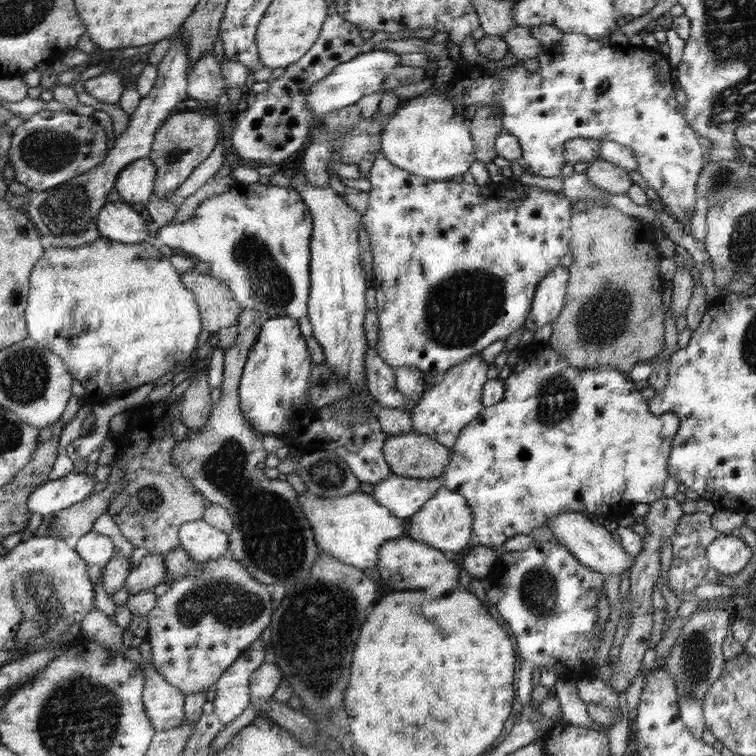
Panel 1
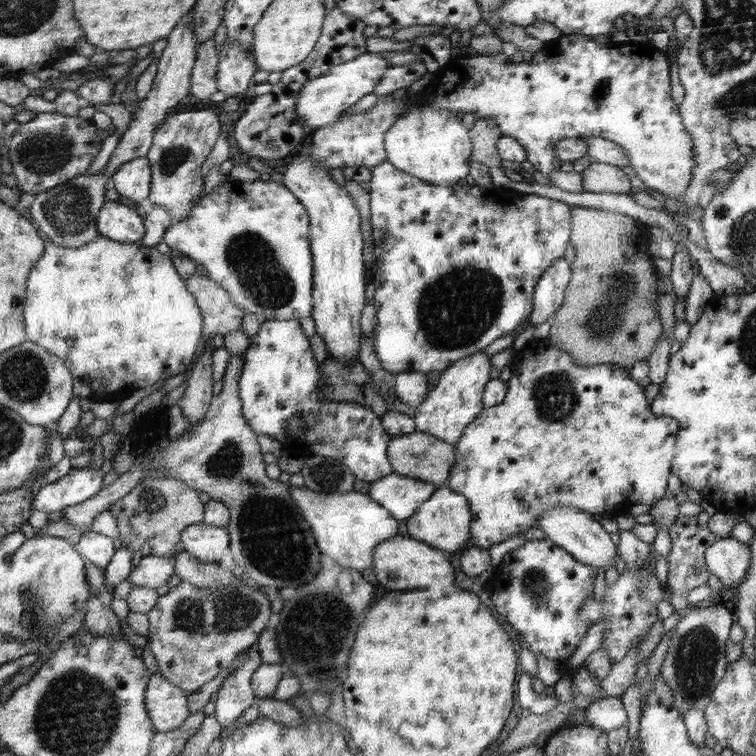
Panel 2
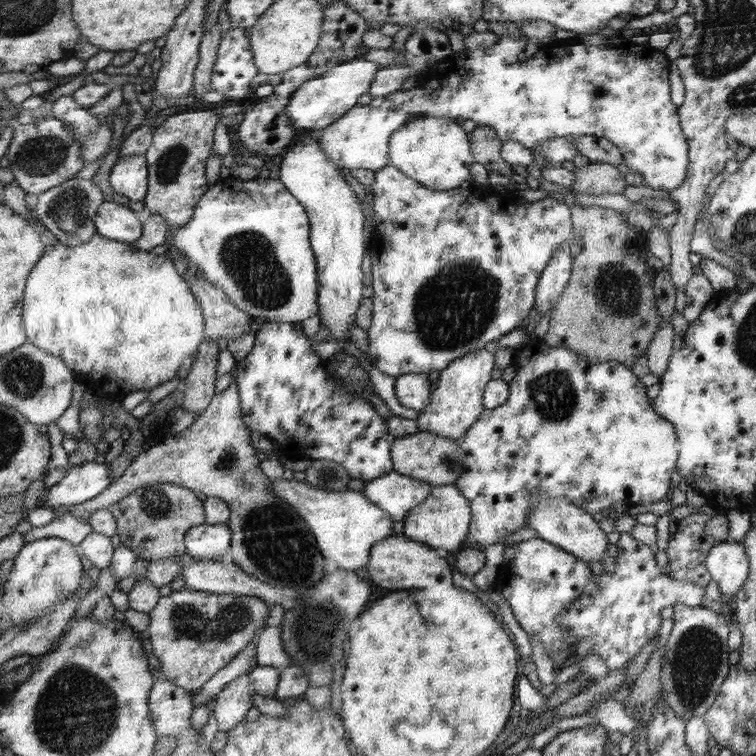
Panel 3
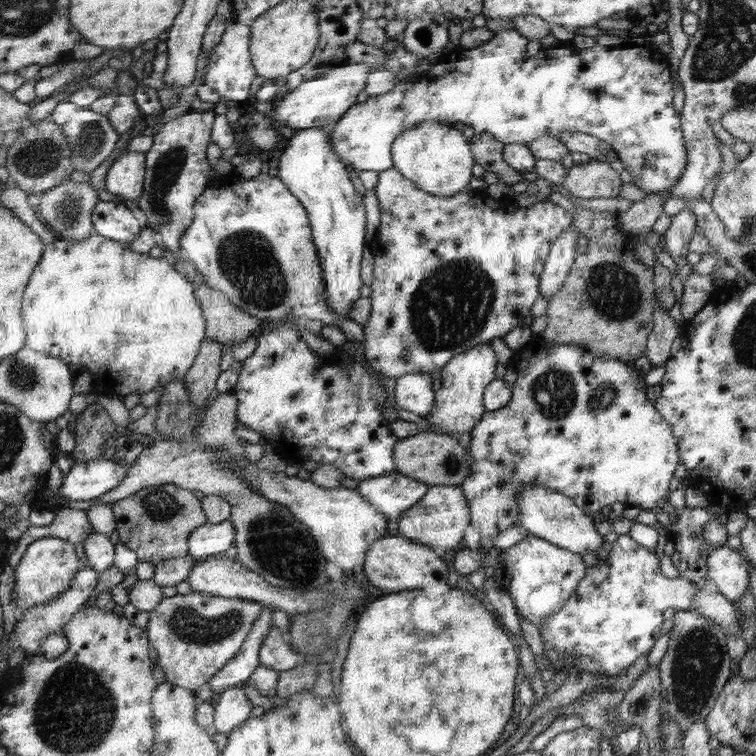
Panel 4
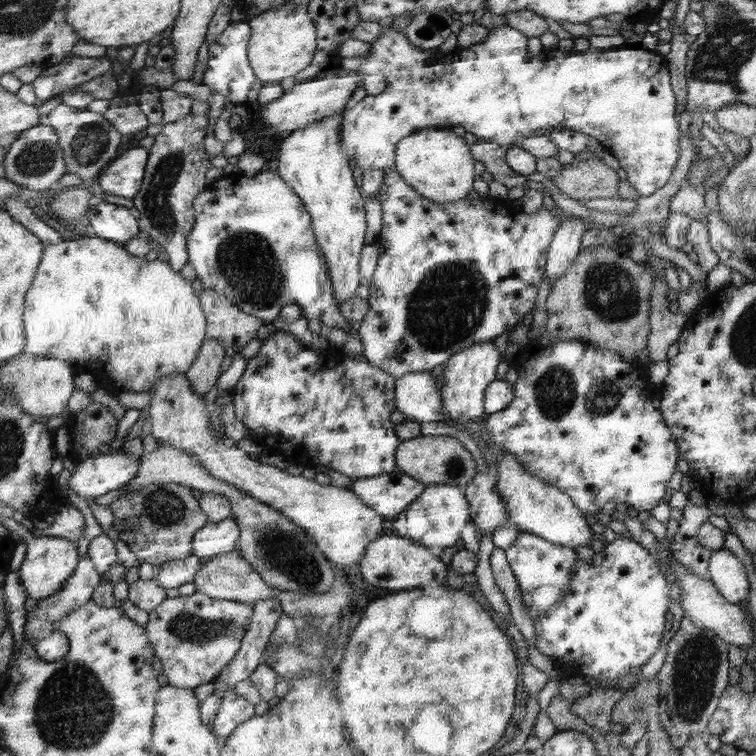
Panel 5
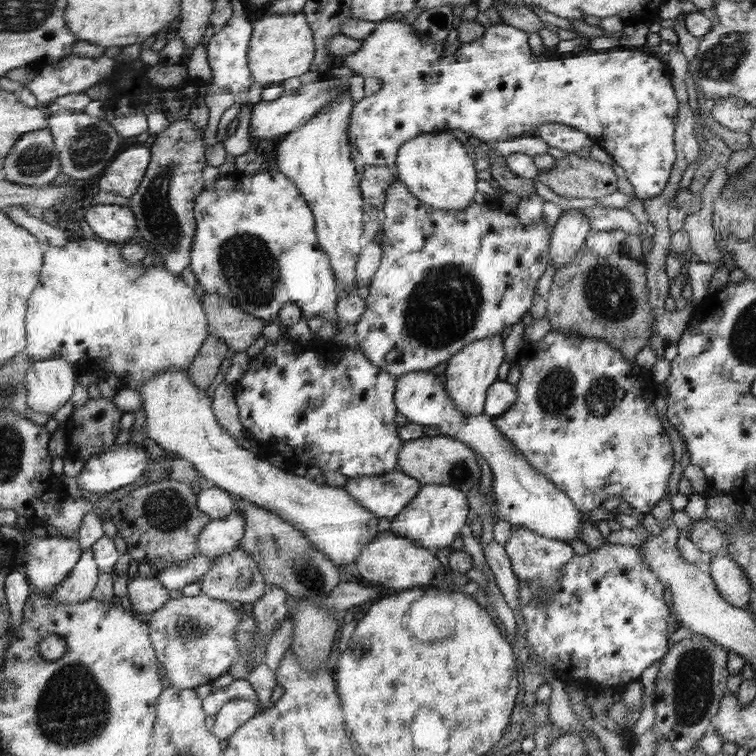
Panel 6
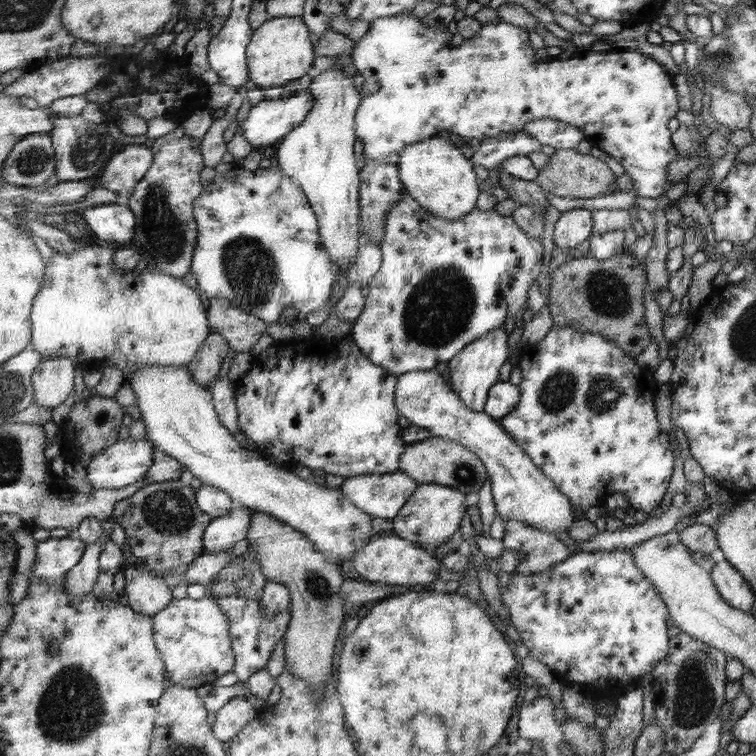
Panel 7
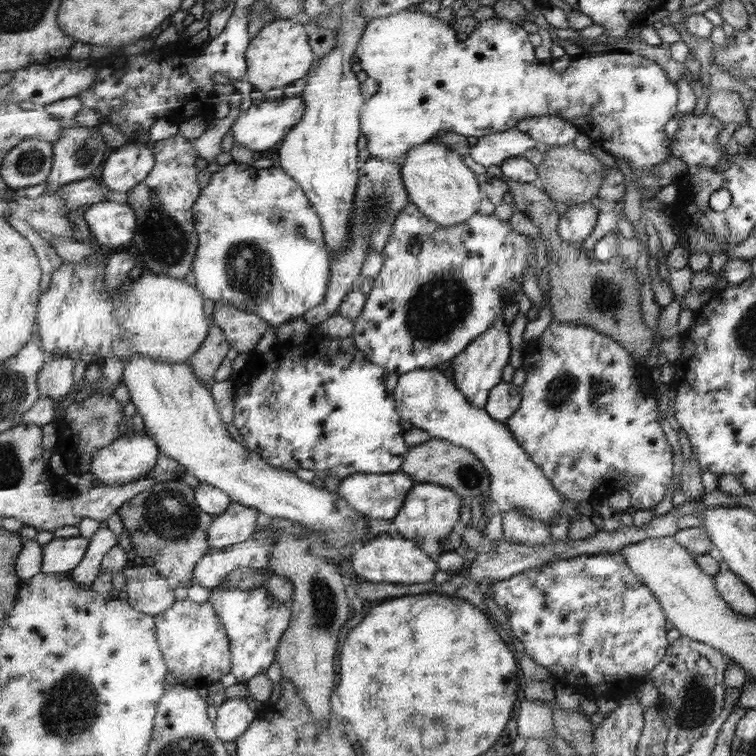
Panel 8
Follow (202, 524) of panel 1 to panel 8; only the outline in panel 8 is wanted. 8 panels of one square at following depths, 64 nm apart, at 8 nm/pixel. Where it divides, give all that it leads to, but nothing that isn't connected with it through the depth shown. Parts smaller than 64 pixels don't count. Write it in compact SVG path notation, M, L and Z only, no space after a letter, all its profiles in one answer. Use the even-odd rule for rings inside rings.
M231 502L220 516L214 518L207 530L211 550L228 549L248 541L256 532L261 520L258 510Z

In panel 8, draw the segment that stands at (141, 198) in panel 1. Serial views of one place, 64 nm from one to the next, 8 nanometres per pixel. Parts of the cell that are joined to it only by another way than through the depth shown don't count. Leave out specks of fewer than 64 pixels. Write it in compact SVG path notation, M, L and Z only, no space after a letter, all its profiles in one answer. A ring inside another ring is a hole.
M134 142L112 149L103 163L101 183L112 191L127 193L146 178L155 166L155 154Z

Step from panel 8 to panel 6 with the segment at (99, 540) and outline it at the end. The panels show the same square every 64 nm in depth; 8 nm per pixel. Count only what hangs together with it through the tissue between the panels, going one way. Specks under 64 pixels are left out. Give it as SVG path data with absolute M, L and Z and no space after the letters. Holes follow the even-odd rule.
M92 548L81 555L80 560L68 575L67 581L60 583L51 592L51 598L60 605L86 602L91 598L92 591L97 586L100 576Z

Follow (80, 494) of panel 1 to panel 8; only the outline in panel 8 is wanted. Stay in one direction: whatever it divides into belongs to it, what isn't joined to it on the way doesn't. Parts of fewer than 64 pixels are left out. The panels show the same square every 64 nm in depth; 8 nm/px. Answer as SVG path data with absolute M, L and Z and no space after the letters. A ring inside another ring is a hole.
M144 429L141 432L134 431L132 436L121 436L110 445L100 449L92 459L89 472L96 478L94 481L95 486L98 484L104 486L122 486L146 476L147 472L151 468L154 468L160 453L155 439L148 436Z

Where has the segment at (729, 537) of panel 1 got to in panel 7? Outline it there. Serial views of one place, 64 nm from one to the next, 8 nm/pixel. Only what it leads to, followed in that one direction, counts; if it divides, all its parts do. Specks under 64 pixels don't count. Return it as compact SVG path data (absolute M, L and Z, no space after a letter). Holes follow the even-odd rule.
M728 560L718 562L710 574L715 587L728 604L738 610L751 612L752 604L754 604L752 588L738 573L738 570L732 564L728 564Z

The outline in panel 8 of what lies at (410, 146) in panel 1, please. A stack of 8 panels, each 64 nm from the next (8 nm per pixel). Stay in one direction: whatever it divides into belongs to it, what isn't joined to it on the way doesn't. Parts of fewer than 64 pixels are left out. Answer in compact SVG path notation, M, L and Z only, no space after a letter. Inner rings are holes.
M442 142L413 146L402 156L403 179L410 201L440 226L453 227L474 217L480 206L480 188L476 174L464 164L462 156Z

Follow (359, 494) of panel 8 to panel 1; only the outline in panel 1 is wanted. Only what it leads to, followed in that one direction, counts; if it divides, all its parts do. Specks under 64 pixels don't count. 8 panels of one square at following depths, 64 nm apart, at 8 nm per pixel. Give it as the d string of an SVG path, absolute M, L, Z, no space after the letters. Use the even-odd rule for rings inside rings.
M394 472L375 485L372 496L398 518L410 518L419 512L442 487L442 478L406 478Z

